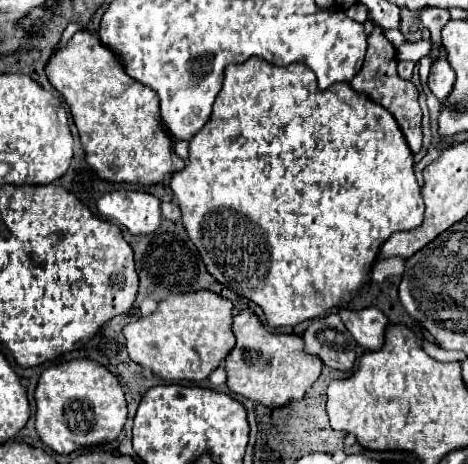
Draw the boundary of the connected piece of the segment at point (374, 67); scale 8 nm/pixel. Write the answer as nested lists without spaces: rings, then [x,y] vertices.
[[[373,28],[373,32],[367,36],[367,56],[365,56],[365,62],[363,62],[363,68],[357,72],[357,76],[351,80],[351,86],[357,90],[357,92],[365,92],[371,100],[379,102],[381,106],[385,106],[397,120],[397,124],[401,126],[403,134],[405,134],[405,140],[411,148],[413,154],[417,154],[423,146],[423,132],[421,132],[421,106],[419,106],[419,100],[417,100],[417,88],[413,82],[409,80],[403,80],[399,74],[397,74],[397,52],[395,52],[395,46],[385,38],[383,30],[381,28]]]

